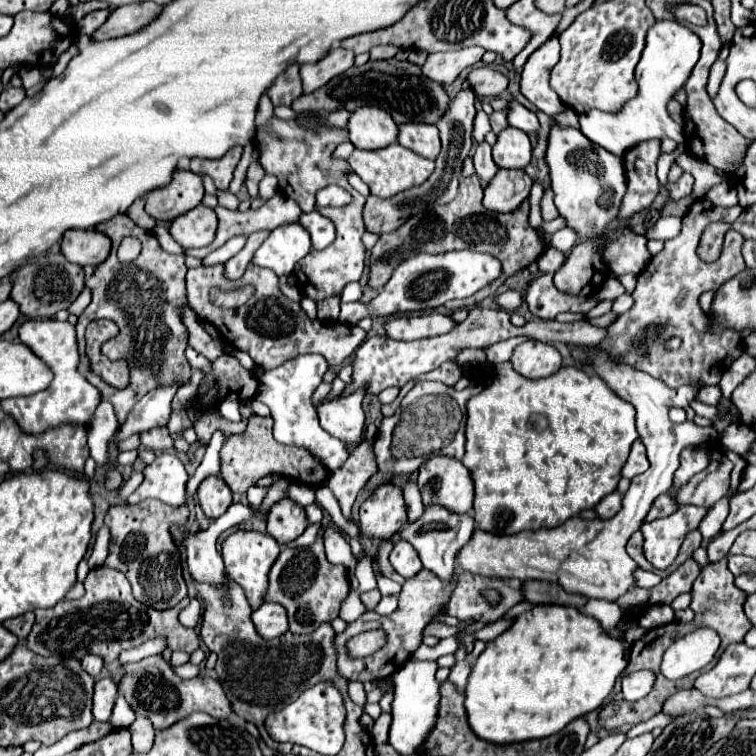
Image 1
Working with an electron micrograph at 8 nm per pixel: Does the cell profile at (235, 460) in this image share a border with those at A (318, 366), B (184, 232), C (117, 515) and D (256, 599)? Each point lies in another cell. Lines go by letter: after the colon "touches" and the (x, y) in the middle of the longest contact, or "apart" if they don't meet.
A: touches (296, 445)
B: apart
C: apart
D: apart

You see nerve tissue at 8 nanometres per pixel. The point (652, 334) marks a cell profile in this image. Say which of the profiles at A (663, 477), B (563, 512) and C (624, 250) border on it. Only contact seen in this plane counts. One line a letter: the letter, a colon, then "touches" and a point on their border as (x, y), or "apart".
A: touches (639, 370)
B: touches (582, 367)
C: touches (645, 266)

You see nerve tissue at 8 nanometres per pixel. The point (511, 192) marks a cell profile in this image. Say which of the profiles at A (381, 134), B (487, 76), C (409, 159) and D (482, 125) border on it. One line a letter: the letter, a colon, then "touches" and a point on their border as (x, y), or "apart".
A: apart
B: apart
C: apart
D: apart

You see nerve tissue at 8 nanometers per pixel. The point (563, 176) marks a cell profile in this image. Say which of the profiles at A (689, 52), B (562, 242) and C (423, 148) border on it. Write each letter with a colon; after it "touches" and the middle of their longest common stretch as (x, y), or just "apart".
A: touches (596, 143)
B: touches (574, 230)
C: apart

